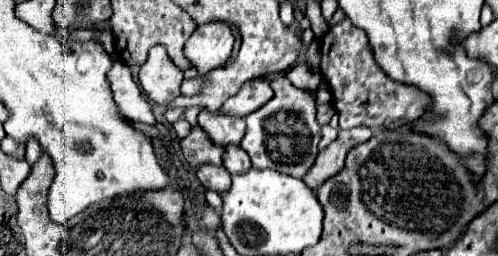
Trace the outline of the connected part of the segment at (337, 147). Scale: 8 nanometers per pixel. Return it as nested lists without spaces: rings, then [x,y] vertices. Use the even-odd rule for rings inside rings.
[[[356,127],[356,129],[350,129],[350,131],[340,131],[338,139],[334,143],[330,143],[324,151],[318,153],[314,165],[302,177],[302,181],[310,189],[318,189],[326,179],[336,175],[344,167],[344,159],[346,159],[348,149],[354,147],[354,145],[364,143],[370,135],[372,135],[372,129],[366,129],[366,127]]]

